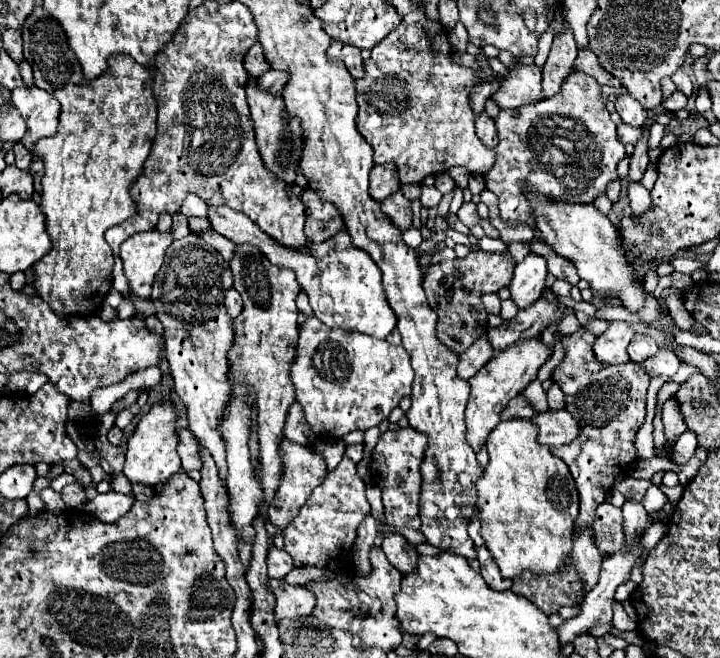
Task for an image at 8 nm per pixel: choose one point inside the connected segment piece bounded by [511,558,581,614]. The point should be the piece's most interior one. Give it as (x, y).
(548, 594)

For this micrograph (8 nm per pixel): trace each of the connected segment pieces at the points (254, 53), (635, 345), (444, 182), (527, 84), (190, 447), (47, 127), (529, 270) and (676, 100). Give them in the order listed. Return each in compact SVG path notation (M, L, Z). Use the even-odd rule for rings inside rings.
M257 42L257 44L253 44L253 46L251 46L251 50L245 54L243 64L245 64L247 74L249 74L249 76L253 76L253 78L257 78L259 74L263 74L263 72L267 72L267 70L269 70L267 60L265 60L265 56L263 56L263 48L259 46L259 42Z
M635 334L633 340L631 340L631 344L629 344L629 348L627 348L629 358L633 362L643 362L649 356L653 356L657 350L659 350L657 342L653 338L649 338L649 336L643 336L643 334Z
M447 172L435 176L434 186L444 195L453 190L455 183Z
M537 64L515 66L509 70L501 88L493 94L501 108L519 108L541 100L541 68Z
M183 428L183 434L179 434L179 436L181 436L181 440L179 440L177 452L183 462L183 468L185 470L199 470L201 460L199 460L199 444L197 444L195 436L187 428Z
M23 84L13 90L13 102L29 126L27 136L23 136L23 146L27 150L31 150L35 140L55 134L61 104L53 94L41 90L37 84Z
M529 252L523 262L515 266L511 280L511 298L519 308L531 306L541 298L547 278L547 260L535 252Z
M675 92L667 102L663 102L663 108L669 110L669 112L677 112L677 110L681 110L685 106L687 106L687 96L681 94L681 92Z

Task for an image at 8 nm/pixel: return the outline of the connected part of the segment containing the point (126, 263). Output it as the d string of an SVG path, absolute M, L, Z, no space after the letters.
M157 230L133 234L121 244L121 260L123 270L129 282L129 290L147 300L151 296L151 286L155 282L155 274L163 264L165 250L173 242L171 234L159 234Z

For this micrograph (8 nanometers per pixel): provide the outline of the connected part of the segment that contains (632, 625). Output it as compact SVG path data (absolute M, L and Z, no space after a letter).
M613 601L613 620L614 626L622 631L634 631L637 629L637 622L631 619L623 609L621 603Z

